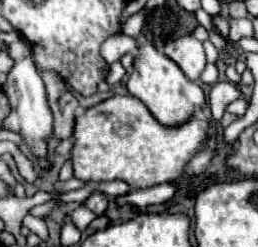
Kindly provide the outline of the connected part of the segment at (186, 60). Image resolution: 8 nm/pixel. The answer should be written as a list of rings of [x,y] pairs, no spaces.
[[[185,35],[167,43],[163,51],[169,59],[173,59],[181,67],[181,71],[191,81],[197,81],[199,75],[203,73],[203,67],[205,67],[203,45],[193,35]]]

